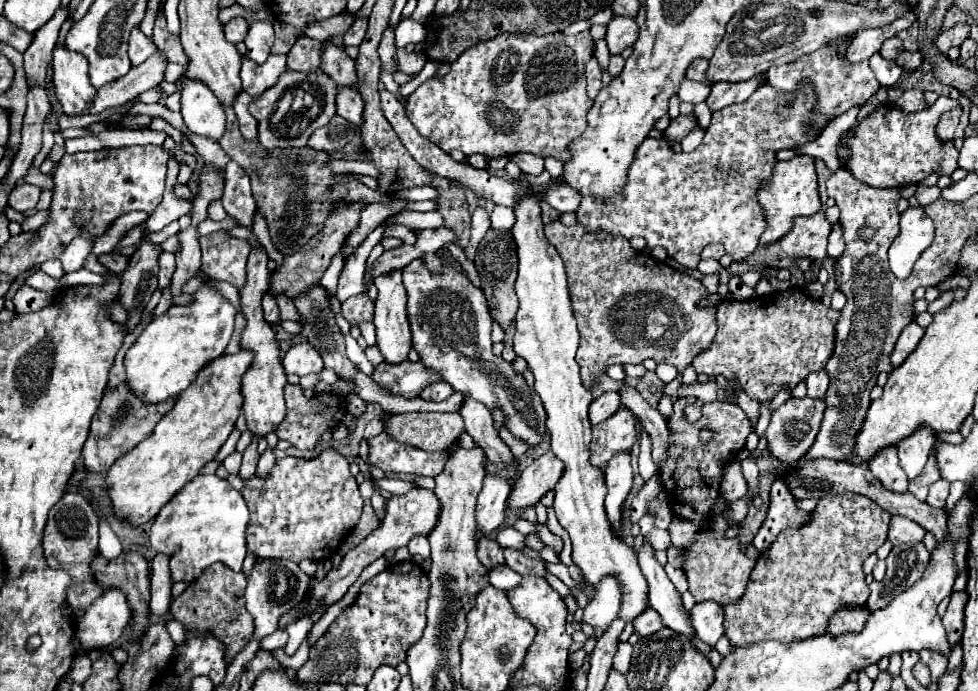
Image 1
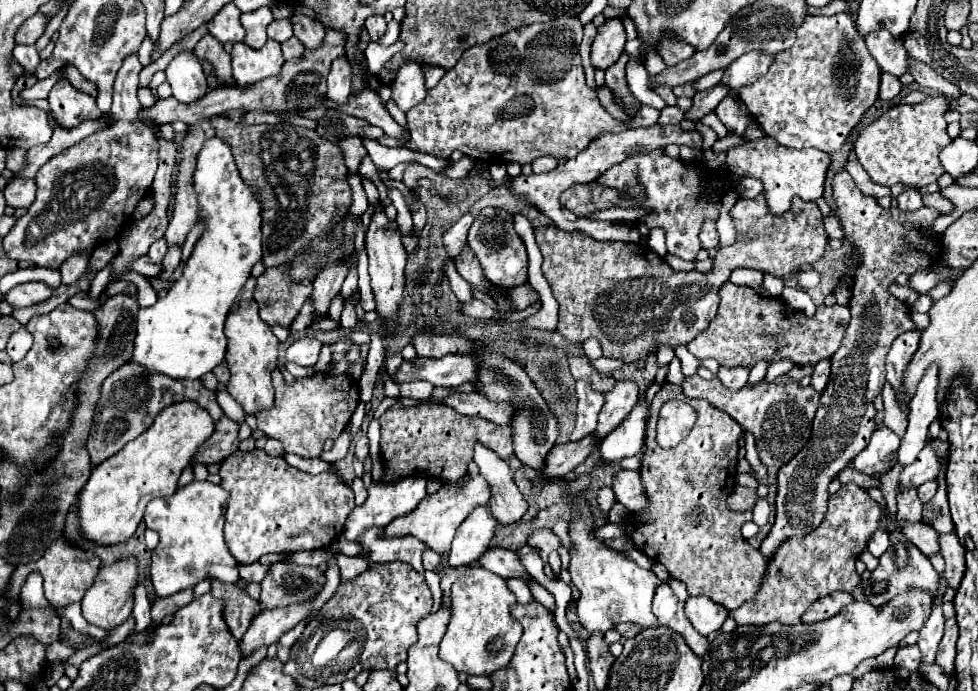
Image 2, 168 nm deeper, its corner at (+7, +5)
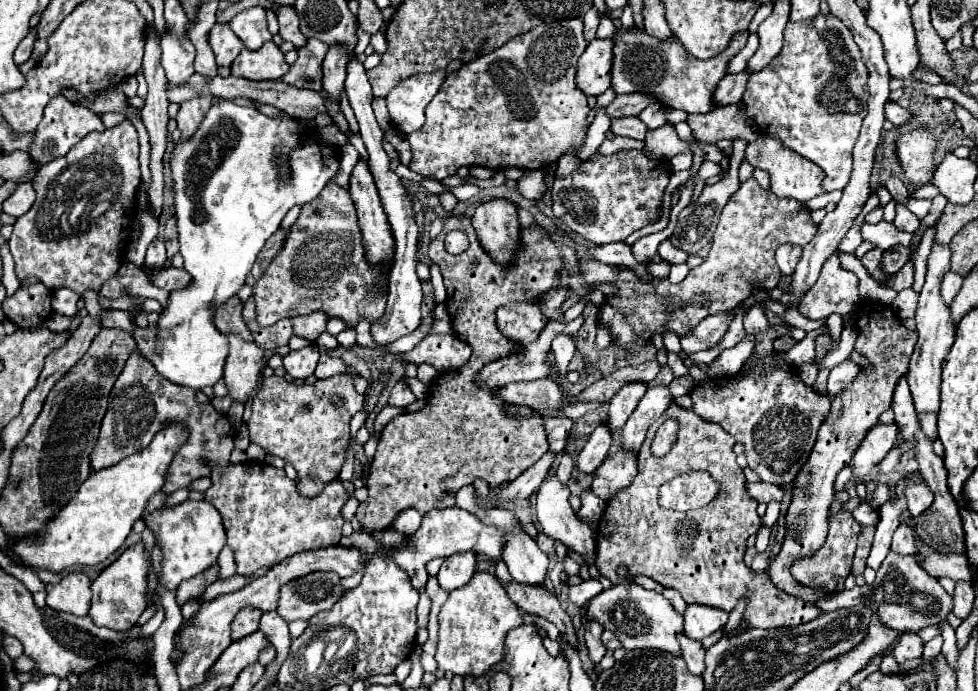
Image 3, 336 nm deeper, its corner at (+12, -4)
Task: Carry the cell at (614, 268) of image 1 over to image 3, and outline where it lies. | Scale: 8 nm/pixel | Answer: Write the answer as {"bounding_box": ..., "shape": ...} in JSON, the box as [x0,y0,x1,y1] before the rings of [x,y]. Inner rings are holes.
{"bounding_box":[579,178,817,352],"shape":[[[749,178],[741,184],[741,188],[729,198],[725,204],[719,226],[711,240],[711,250],[705,262],[697,268],[693,268],[687,278],[679,284],[671,284],[669,278],[649,278],[643,280],[635,270],[627,266],[611,266],[603,264],[599,260],[579,260],[579,278],[587,284],[587,290],[593,290],[597,282],[609,282],[617,288],[615,294],[605,296],[605,302],[599,306],[597,320],[601,326],[605,326],[611,332],[611,344],[637,352],[647,346],[647,342],[655,334],[675,332],[677,336],[685,336],[687,330],[693,330],[705,316],[715,312],[727,312],[741,304],[741,300],[749,298],[757,290],[771,290],[781,282],[781,270],[775,262],[775,250],[781,244],[793,244],[793,246],[805,246],[817,230],[817,224],[811,220],[811,212],[805,204],[793,200],[793,198],[777,198],[771,190],[763,190],[755,178]]]}

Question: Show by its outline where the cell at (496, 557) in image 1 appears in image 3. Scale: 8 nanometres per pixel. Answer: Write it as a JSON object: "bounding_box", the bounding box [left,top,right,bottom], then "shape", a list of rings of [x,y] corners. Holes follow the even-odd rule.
{"bounding_box":[502,580,577,646],"shape":[[[511,580],[502,585],[505,592],[509,594],[509,598],[525,612],[531,614],[539,614],[543,618],[547,618],[549,622],[553,622],[563,634],[565,638],[575,646],[577,636],[571,624],[571,618],[561,610],[559,600],[545,588],[545,586],[533,586],[521,584],[515,580]]]}

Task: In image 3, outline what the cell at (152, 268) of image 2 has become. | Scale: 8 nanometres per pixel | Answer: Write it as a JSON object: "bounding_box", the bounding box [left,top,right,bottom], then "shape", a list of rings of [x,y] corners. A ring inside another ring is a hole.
{"bounding_box":[151,266,191,292],"shape":[[[173,266],[151,272],[151,282],[155,286],[167,290],[167,292],[187,286],[187,280],[191,280],[191,276],[185,270],[179,270],[179,268],[173,268]]]}

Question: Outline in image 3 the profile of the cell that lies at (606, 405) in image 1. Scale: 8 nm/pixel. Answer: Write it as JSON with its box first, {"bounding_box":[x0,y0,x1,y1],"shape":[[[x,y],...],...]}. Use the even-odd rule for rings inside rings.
{"bounding_box":[557,450,573,484],"shape":[[[565,450],[565,452],[561,454],[561,458],[559,458],[557,474],[559,474],[559,478],[563,478],[563,482],[567,484],[571,472],[573,472],[573,456],[571,456],[571,450]]]}

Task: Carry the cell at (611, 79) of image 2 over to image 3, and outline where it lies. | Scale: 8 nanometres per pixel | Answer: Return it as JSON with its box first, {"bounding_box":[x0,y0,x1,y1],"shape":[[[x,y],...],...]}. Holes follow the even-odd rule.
{"bounding_box":[611,116,647,140],"shape":[[[625,116],[625,118],[613,118],[611,120],[611,130],[617,136],[629,136],[629,138],[643,140],[645,132],[647,132],[647,126],[637,116]]]}

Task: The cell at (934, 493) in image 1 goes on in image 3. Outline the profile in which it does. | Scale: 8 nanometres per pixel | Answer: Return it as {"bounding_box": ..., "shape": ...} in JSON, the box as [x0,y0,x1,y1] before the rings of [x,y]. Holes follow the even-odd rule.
{"bounding_box":[907,482,933,518],"shape":[[[925,482],[913,484],[907,488],[907,500],[909,500],[909,514],[917,518],[923,510],[927,510],[927,506],[931,506],[933,492],[927,488]]]}

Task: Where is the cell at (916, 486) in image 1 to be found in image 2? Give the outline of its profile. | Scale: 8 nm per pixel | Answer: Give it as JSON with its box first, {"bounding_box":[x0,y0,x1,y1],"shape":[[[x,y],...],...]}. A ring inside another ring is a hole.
{"bounding_box":[898,489,922,523],"shape":[[[916,489],[904,491],[898,495],[898,523],[918,523],[922,519],[922,503],[916,495]]]}

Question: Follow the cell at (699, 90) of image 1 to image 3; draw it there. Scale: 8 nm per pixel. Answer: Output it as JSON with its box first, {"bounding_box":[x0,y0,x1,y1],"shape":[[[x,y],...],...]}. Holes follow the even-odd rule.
{"bounding_box":[727,34,759,74],"shape":[[[749,34],[749,42],[747,42],[747,46],[729,62],[729,70],[727,70],[727,74],[733,74],[733,72],[743,72],[743,68],[745,68],[745,64],[747,64],[747,58],[751,58],[751,54],[757,50],[757,46],[759,46],[759,38],[757,38],[757,34]]]}

